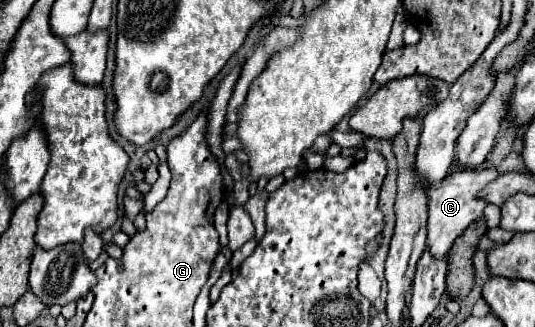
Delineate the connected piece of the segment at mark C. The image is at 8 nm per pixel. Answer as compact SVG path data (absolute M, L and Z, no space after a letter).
M476 168L464 172L448 172L440 186L432 186L428 190L428 248L436 258L442 258L450 252L456 238L482 216L486 204L480 200L480 192L500 176L496 168Z

